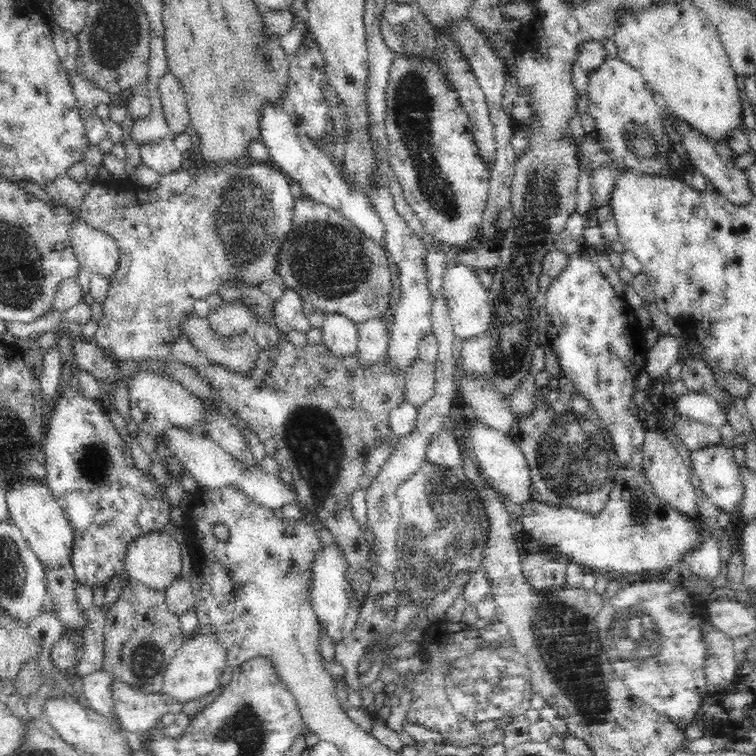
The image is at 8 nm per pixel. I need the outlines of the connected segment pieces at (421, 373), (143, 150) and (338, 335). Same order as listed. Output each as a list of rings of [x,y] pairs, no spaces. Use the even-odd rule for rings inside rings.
[[[418,358],[404,372],[405,400],[421,407],[435,391],[435,363]]]
[[[171,135],[150,144],[143,144],[139,150],[142,155],[141,164],[152,168],[163,179],[182,170],[183,153],[176,147]]]
[[[326,315],[322,331],[322,342],[339,358],[352,356],[358,350],[358,327],[343,315]]]

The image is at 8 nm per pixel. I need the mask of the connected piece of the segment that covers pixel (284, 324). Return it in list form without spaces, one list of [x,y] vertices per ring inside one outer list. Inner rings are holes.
[[[284,289],[282,297],[274,302],[273,319],[282,332],[308,332],[312,326],[303,312],[303,301],[296,291]]]

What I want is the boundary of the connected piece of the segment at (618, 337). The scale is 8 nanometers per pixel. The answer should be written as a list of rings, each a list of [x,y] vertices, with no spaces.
[[[570,254],[566,268],[548,284],[545,309],[549,316],[548,344],[556,353],[561,373],[576,386],[610,433],[618,468],[641,468],[644,422],[632,409],[634,378],[646,366],[646,326],[617,295],[599,267],[586,255]]]

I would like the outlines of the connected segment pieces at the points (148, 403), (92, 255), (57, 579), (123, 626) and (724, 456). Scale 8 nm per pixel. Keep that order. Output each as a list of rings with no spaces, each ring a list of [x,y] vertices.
[[[136,370],[127,381],[130,397],[131,418],[148,434],[155,435],[172,427],[193,430],[204,416],[204,403],[182,387],[178,381],[172,381],[165,374],[152,370]]]
[[[78,216],[69,225],[69,243],[82,268],[104,278],[112,276],[120,258],[120,250],[112,238]]]
[[[64,568],[60,571],[47,572],[48,598],[55,602],[54,615],[65,629],[82,631],[86,626],[86,617],[82,615],[78,601],[74,599],[74,581],[72,571]]]
[[[129,582],[118,600],[106,610],[103,626],[104,657],[103,669],[122,684],[128,684],[136,692],[156,695],[161,692],[163,676],[170,662],[187,642],[186,634],[180,627],[179,615],[168,608],[165,589],[152,589],[140,583]]]
[[[708,446],[691,453],[701,489],[718,510],[735,514],[744,494],[741,469],[728,446]]]

